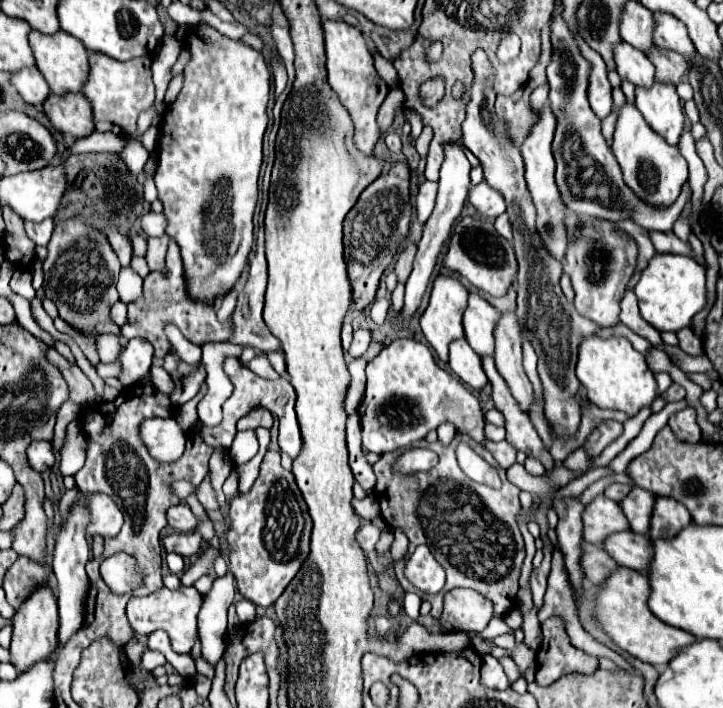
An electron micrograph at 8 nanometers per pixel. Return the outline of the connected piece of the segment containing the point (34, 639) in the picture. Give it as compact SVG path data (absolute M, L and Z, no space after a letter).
M43 585L29 595L27 601L19 607L19 611L13 617L13 641L11 641L11 665L17 671L29 671L33 663L39 663L41 659L49 659L53 651L57 649L57 599L49 585Z

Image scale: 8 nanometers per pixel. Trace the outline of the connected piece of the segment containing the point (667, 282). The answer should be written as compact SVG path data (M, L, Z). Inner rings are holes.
M657 253L641 273L635 295L639 299L641 317L657 331L681 331L683 327L691 327L693 317L707 305L705 267L691 257Z

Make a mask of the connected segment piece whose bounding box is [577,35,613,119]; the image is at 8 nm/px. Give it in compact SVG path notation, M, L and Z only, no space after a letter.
M577 35L577 43L581 43L581 55L585 55L585 59L589 59L589 63L593 63L593 71L589 73L589 103L591 103L591 109L599 119L605 119L613 109L611 83L607 79L605 61L579 35Z

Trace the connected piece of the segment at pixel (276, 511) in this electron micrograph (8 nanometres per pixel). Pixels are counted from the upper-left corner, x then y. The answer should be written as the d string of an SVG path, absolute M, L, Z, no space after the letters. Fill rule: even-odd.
M267 451L261 473L251 491L231 499L231 527L227 531L229 569L235 575L239 593L255 605L269 607L285 591L291 579L309 557L311 517L307 503L291 471L281 467L279 451Z

